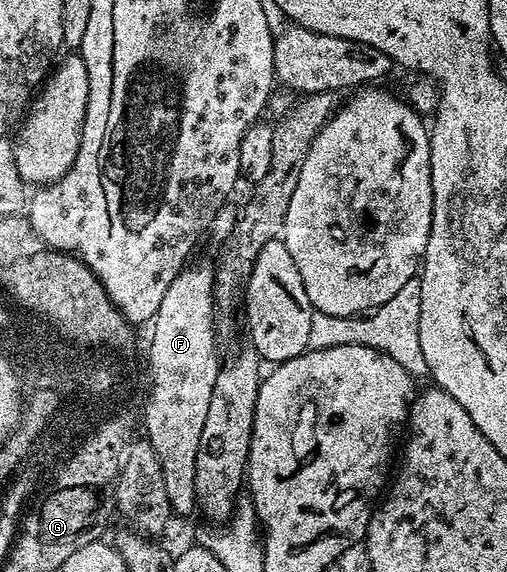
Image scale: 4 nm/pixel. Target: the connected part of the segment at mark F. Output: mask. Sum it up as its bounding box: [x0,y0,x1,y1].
[143,263,219,516]

